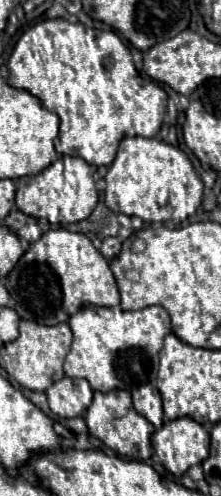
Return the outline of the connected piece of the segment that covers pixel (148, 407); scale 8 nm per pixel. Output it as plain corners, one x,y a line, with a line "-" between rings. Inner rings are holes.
143,385
133,391
133,407
139,415
153,423
155,429
161,429
164,423
164,412
161,395
153,385

